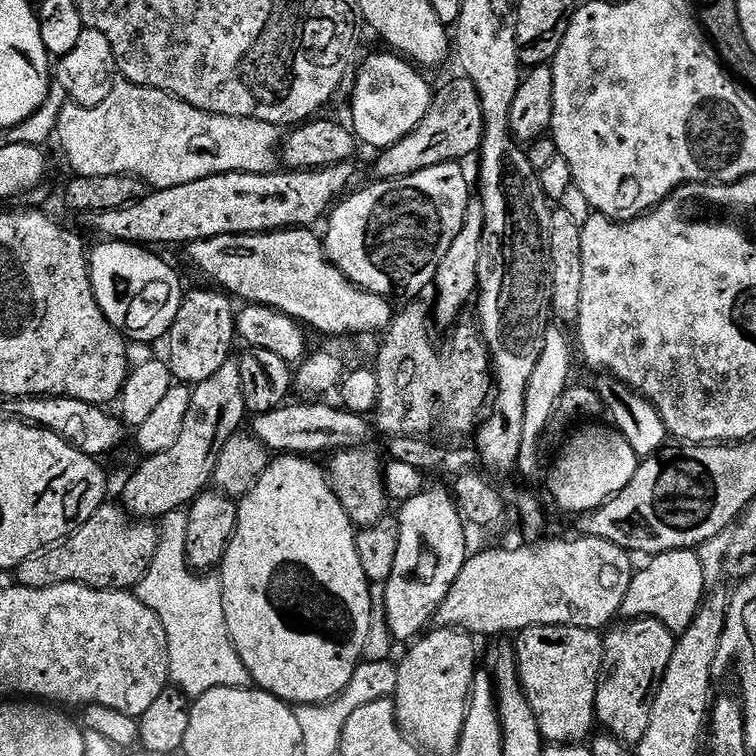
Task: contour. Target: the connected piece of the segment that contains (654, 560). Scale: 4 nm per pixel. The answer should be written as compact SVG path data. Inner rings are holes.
M673 548L671 552L663 552L651 557L644 569L637 571L630 582L630 590L626 590L626 598L620 607L620 616L628 620L657 620L674 634L685 632L694 622L697 612L700 611L705 599L704 583L706 577L699 555L686 548Z

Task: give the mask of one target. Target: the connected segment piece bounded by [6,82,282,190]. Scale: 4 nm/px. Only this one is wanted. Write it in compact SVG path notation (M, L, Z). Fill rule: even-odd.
M127 82L113 83L106 102L98 102L93 108L83 108L81 104L66 103L60 94L49 94L44 104L28 120L18 126L7 129L6 140L10 144L47 145L52 131L60 139L60 148L68 155L68 164L77 176L101 176L102 174L126 174L137 176L149 189L173 188L186 182L198 182L218 174L231 172L249 172L262 174L275 172L278 168L278 149L282 143L282 132L277 125L262 122L254 118L237 116L216 116L212 112L203 112L194 106L171 96L157 88L143 88Z

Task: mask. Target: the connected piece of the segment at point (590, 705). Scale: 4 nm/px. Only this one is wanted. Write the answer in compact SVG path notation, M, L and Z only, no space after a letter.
M551 624L525 628L515 637L520 684L534 710L540 735L548 744L584 744L593 735L596 719L596 687L604 661L604 642L599 631Z

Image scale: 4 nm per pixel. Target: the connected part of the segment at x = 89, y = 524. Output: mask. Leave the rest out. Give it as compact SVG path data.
M105 502L67 540L38 550L30 558L23 560L14 569L15 583L21 588L85 584L100 592L132 590L148 573L159 541L160 534L155 523L139 518L131 520L119 503Z

